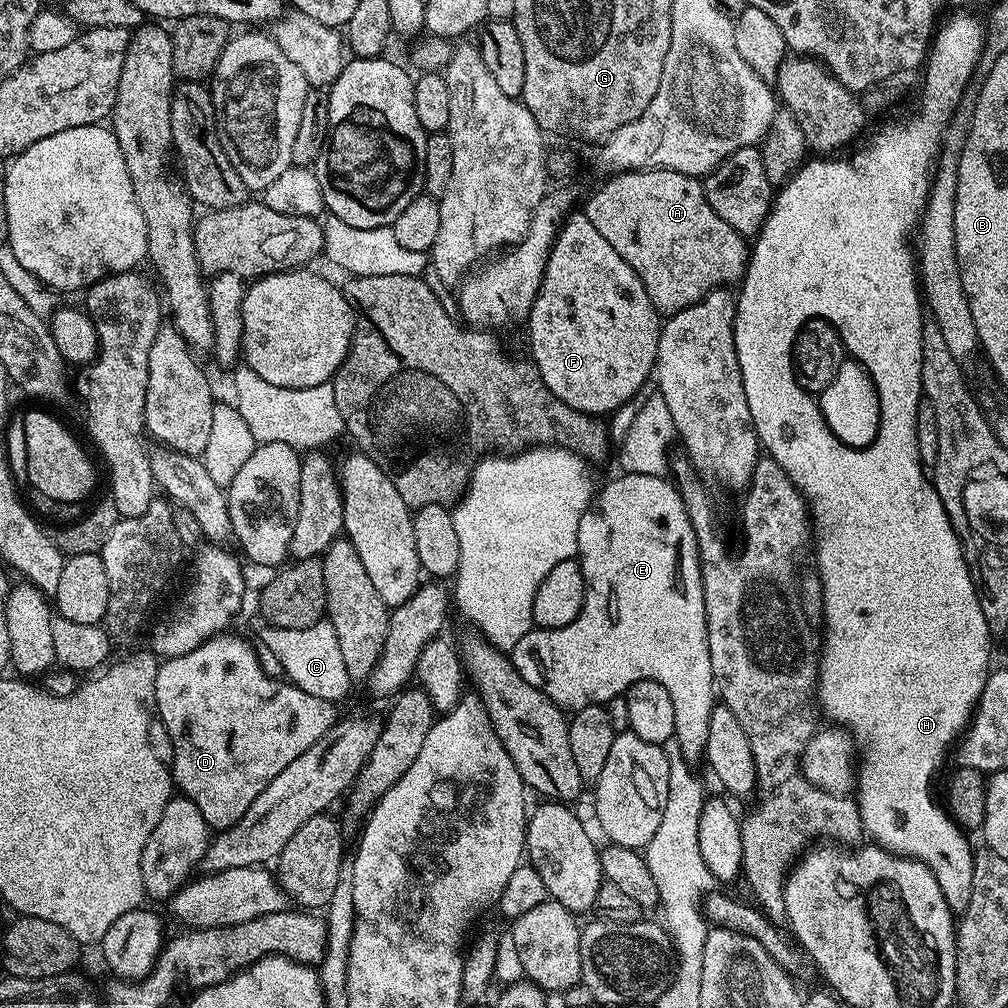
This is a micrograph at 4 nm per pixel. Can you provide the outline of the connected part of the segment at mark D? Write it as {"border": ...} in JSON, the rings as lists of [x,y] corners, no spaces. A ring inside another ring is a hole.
{"border":[[[226,635],[211,636],[186,654],[167,657],[156,669],[156,691],[154,693],[155,715],[156,712],[160,715],[157,716],[159,723],[168,727],[170,742],[174,742],[174,758],[170,765],[170,771],[175,787],[189,800],[196,803],[198,810],[202,810],[202,818],[206,818],[208,827],[212,830],[227,830],[233,824],[239,822],[242,814],[246,814],[250,802],[254,802],[254,798],[258,794],[262,794],[262,790],[266,790],[266,786],[270,786],[270,782],[274,782],[274,778],[278,778],[278,774],[282,774],[282,770],[286,770],[286,766],[290,766],[290,762],[294,762],[294,758],[298,758],[298,754],[310,750],[310,746],[314,746],[320,740],[325,739],[336,720],[332,713],[323,709],[325,708],[323,701],[311,697],[310,694],[304,693],[295,685],[285,682],[283,679],[280,679],[280,681],[268,676],[267,670],[260,665],[255,650],[242,637]]]}

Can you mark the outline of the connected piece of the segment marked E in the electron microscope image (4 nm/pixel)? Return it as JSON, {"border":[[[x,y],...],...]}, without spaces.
{"border":[[[629,472],[627,474],[620,474],[617,480],[612,480],[604,489],[595,493],[594,499],[588,508],[582,514],[582,522],[578,522],[578,546],[576,547],[578,553],[578,559],[580,562],[580,569],[584,575],[584,605],[582,610],[578,614],[578,618],[574,618],[574,622],[570,622],[566,626],[561,628],[542,628],[539,630],[533,630],[528,632],[519,642],[510,649],[510,659],[513,666],[518,670],[518,674],[526,682],[530,682],[530,686],[534,686],[539,692],[545,692],[554,703],[560,707],[561,710],[575,710],[578,708],[585,708],[591,704],[607,705],[611,701],[617,699],[618,694],[627,692],[628,687],[634,682],[642,682],[643,680],[653,680],[658,682],[658,686],[663,686],[666,690],[666,694],[670,694],[670,702],[674,702],[674,730],[676,731],[674,737],[675,747],[680,749],[680,753],[683,754],[685,760],[689,762],[699,761],[704,755],[704,747],[706,746],[706,733],[709,725],[710,714],[714,707],[714,685],[712,683],[712,671],[710,670],[710,646],[708,645],[708,635],[706,634],[706,612],[704,606],[704,595],[702,594],[702,578],[700,577],[700,555],[698,554],[698,546],[696,545],[696,535],[692,529],[692,523],[690,518],[686,514],[686,506],[682,502],[680,492],[677,490],[675,483],[671,479],[664,476],[647,476],[646,474],[634,474]]]}

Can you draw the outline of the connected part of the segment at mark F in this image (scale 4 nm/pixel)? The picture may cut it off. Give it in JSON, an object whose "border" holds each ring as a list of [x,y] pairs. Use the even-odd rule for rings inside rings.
{"border":[[[573,211],[560,225],[540,289],[526,317],[527,324],[528,348],[532,351],[530,359],[536,365],[546,390],[566,406],[587,416],[604,418],[619,412],[623,404],[637,399],[635,396],[640,387],[653,375],[661,313],[650,302],[650,294],[646,294],[646,286],[642,286],[638,274],[630,270],[630,262],[626,262],[626,258],[622,258],[622,254],[618,254],[602,234],[598,234],[594,222],[590,222],[583,211]]]}

